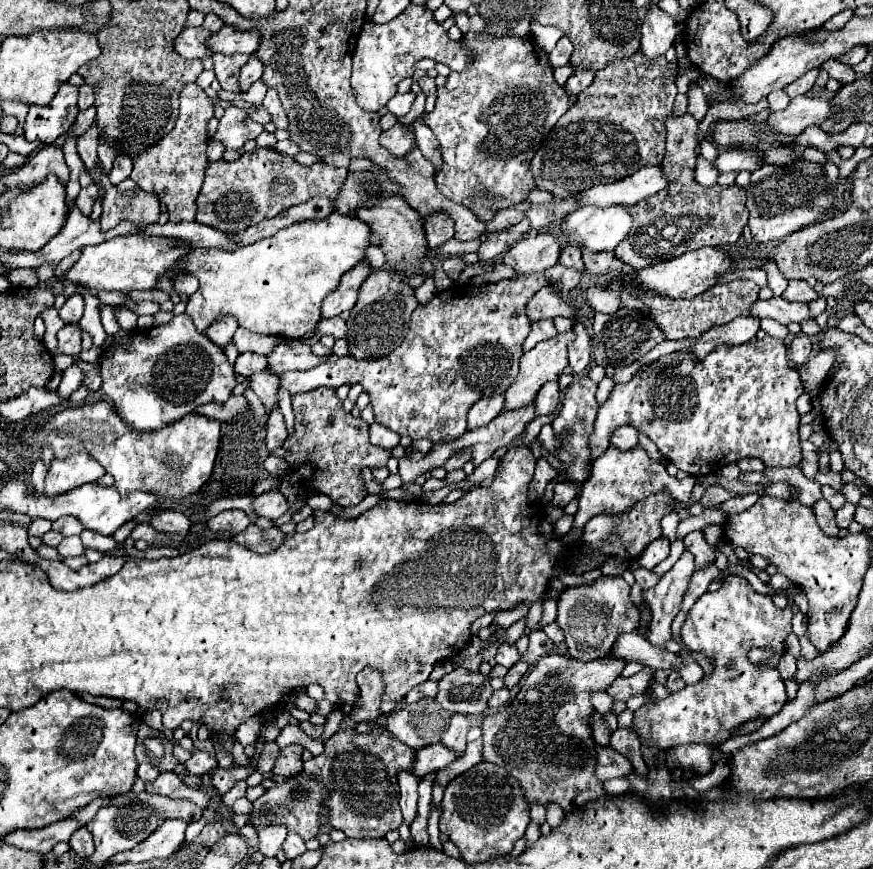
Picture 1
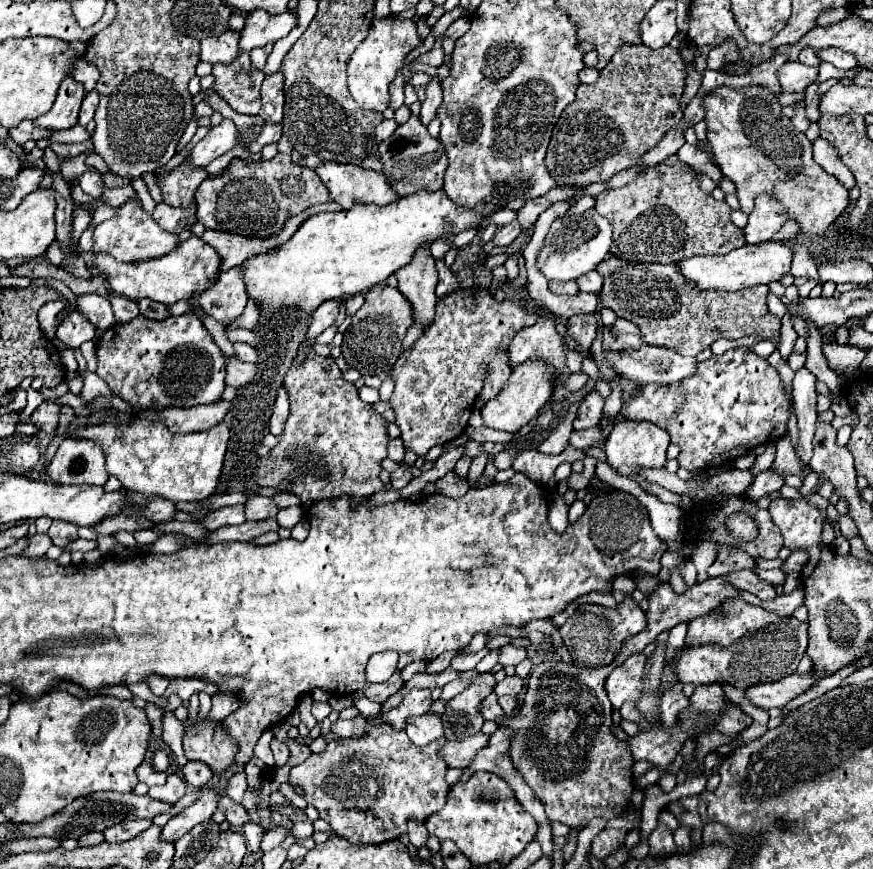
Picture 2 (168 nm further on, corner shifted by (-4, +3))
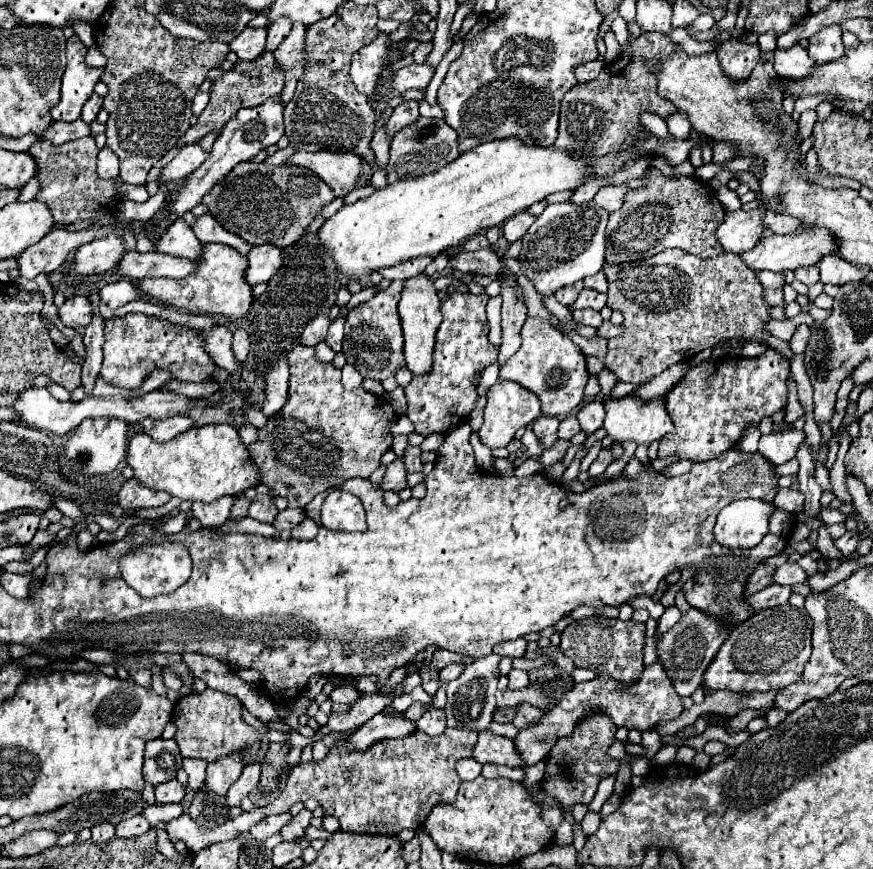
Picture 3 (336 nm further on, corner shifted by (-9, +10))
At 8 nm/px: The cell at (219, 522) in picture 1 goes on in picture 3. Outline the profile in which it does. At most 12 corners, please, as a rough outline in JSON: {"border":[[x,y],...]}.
{"border":[[233,497],[213,503],[195,501],[191,513],[203,527],[229,519]]}

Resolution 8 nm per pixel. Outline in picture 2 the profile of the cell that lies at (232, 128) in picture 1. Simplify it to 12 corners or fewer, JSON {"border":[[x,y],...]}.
{"border":[[222,120],[190,152],[192,166],[208,166],[240,142],[232,120]]}

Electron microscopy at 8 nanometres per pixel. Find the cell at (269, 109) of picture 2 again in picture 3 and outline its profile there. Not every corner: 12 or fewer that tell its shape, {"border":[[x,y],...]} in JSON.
{"border":[[303,23],[273,51],[279,65],[287,69],[287,85],[281,93],[289,103],[305,73]]}

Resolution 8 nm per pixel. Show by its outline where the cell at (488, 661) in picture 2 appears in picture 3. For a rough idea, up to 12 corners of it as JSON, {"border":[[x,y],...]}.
{"border":[[448,665],[440,671],[439,681],[447,683],[462,673],[465,665]]}

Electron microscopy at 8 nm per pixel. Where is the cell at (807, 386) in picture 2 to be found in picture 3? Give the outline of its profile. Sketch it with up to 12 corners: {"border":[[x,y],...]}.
{"border":[[807,443],[799,447],[799,491],[805,495],[803,515],[817,519],[821,487]]}

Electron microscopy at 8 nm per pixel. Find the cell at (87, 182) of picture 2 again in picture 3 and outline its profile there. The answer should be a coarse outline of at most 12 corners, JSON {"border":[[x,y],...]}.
{"border":[[109,147],[97,157],[97,173],[103,179],[119,175],[119,159]]}

